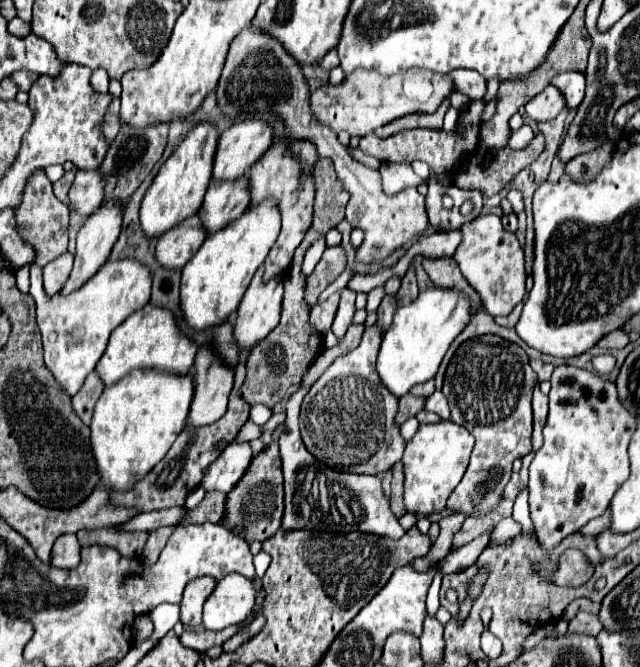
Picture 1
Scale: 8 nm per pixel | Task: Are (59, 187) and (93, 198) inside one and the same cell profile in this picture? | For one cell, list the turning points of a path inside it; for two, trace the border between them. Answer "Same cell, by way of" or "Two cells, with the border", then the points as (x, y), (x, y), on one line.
Two cells, with the border (68, 205), (70, 204), (70, 201), (68, 201), (68, 193), (71, 189), (71, 186), (73, 185), (76, 169)

